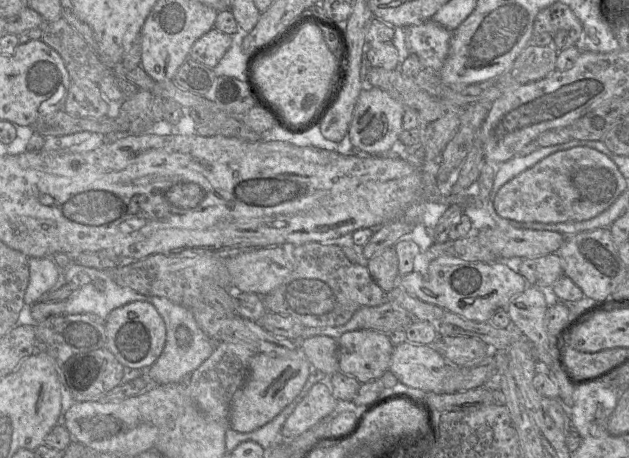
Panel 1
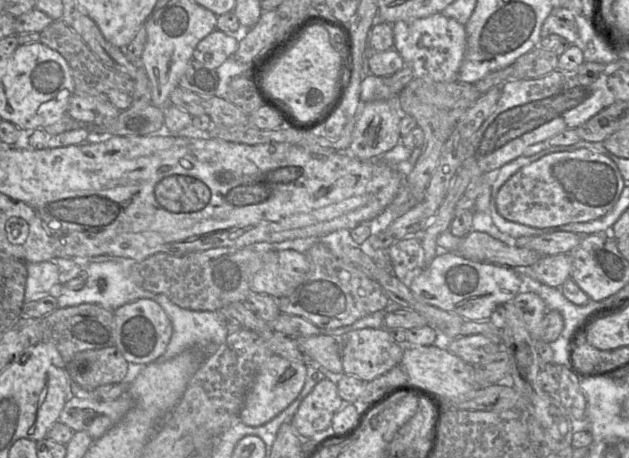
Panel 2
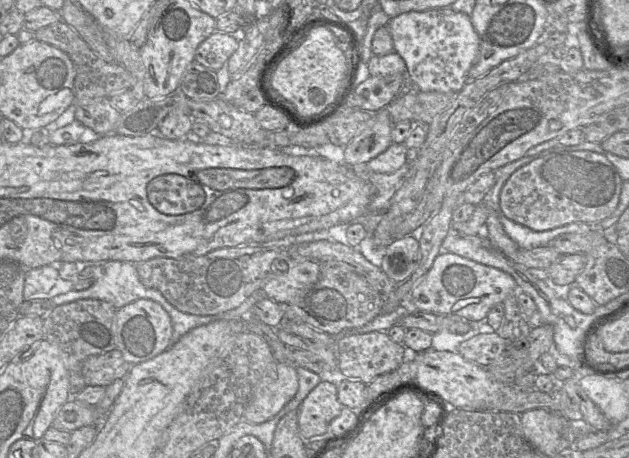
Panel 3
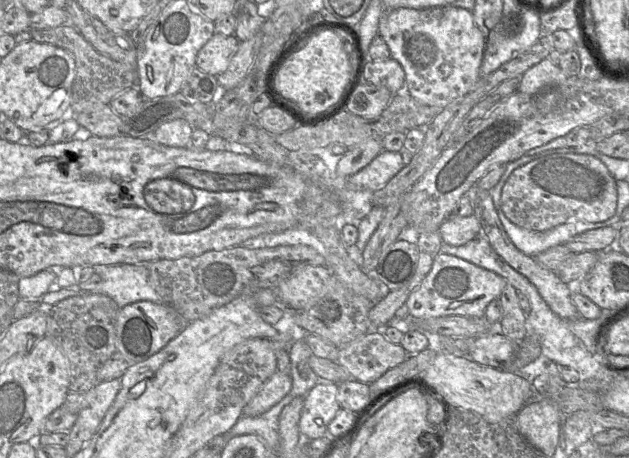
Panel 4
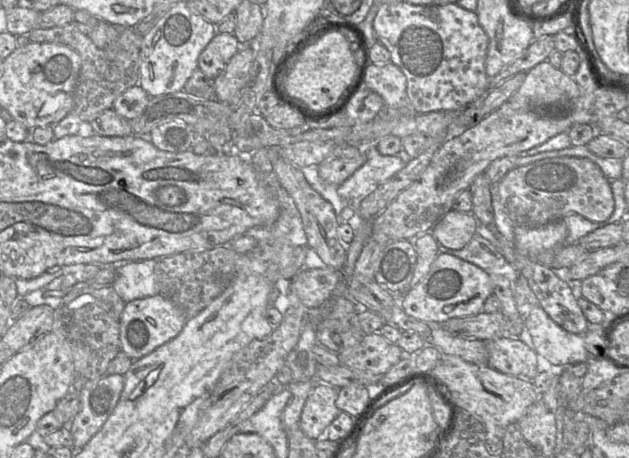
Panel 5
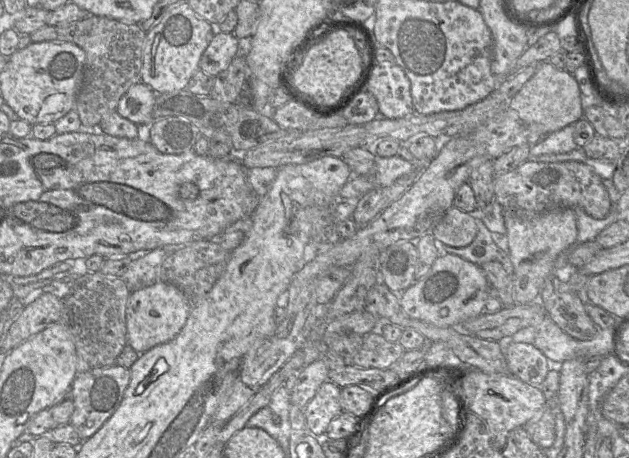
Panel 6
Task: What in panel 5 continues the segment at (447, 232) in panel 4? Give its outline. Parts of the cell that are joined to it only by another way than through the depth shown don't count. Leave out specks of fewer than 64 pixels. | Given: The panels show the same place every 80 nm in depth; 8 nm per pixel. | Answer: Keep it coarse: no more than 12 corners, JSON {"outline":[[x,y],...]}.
{"outline":[[450,210],[433,227],[438,244],[464,248],[476,233],[473,213]]}

